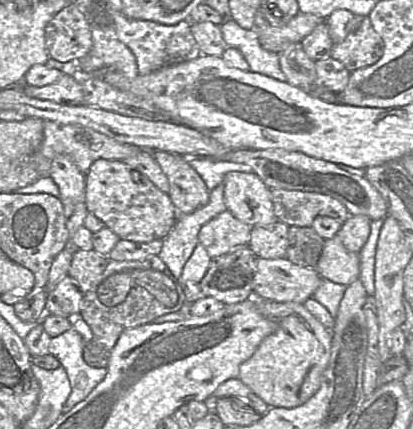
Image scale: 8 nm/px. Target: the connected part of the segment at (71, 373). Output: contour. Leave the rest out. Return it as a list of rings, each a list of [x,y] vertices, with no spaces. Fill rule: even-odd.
[[[73,326],[51,338],[49,353],[65,368],[71,385],[71,393],[62,408],[62,413],[69,412],[84,400],[107,374],[107,368],[92,367],[85,362],[83,359],[85,344],[82,336]]]

